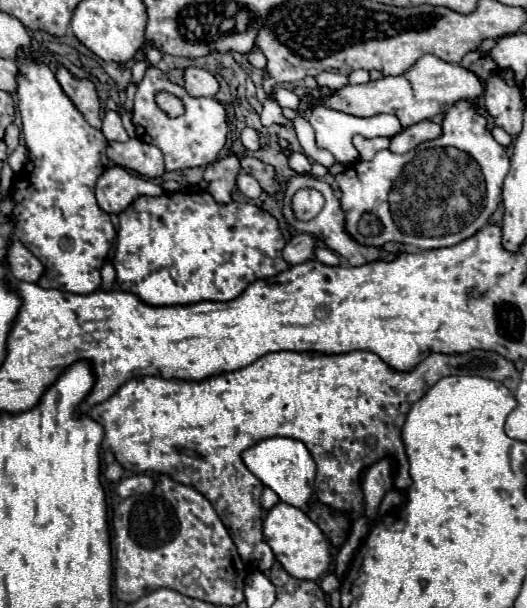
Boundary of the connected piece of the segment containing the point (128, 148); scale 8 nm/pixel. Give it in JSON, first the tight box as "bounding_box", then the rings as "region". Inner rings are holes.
{"bounding_box":[108,139,164,179],"region":[[[140,139],[126,143],[108,143],[108,159],[120,167],[126,167],[146,179],[158,179],[164,175],[164,155],[158,147]]]}

